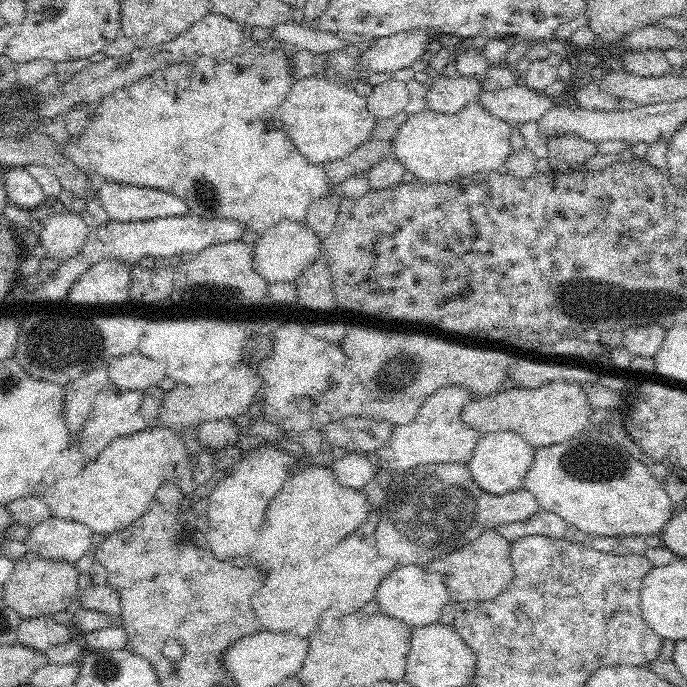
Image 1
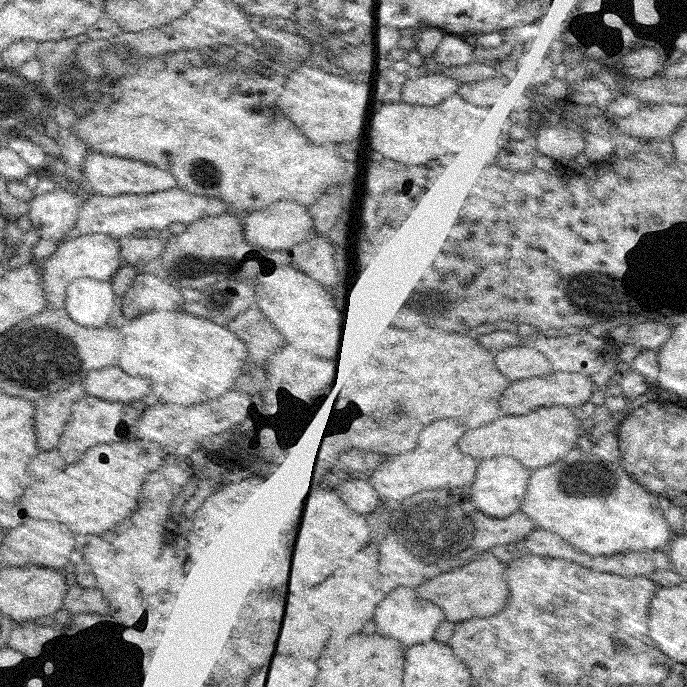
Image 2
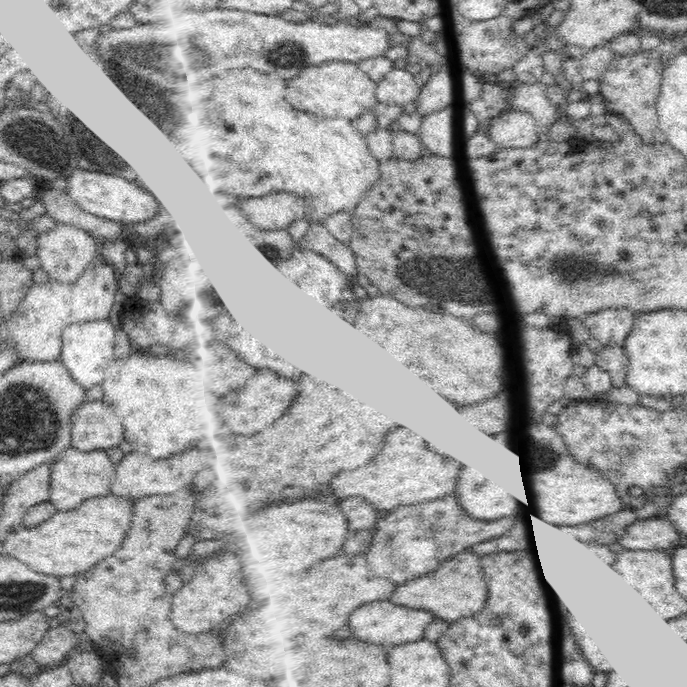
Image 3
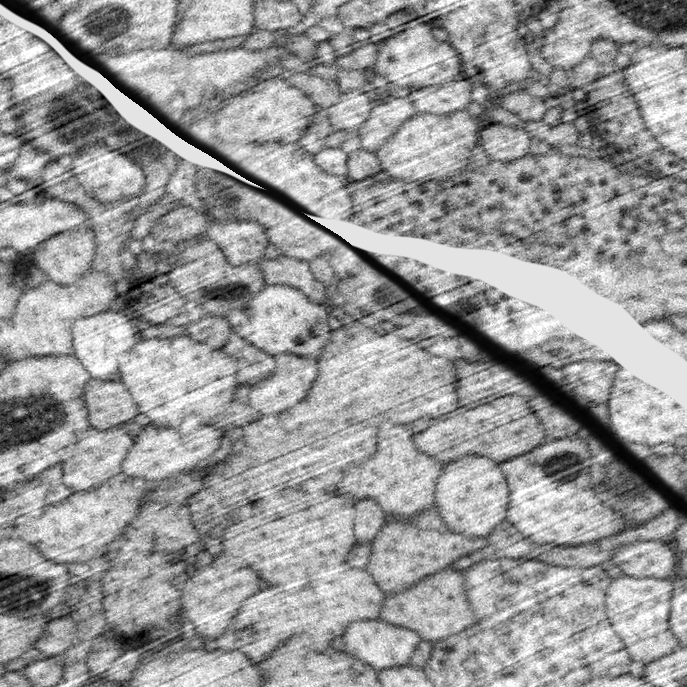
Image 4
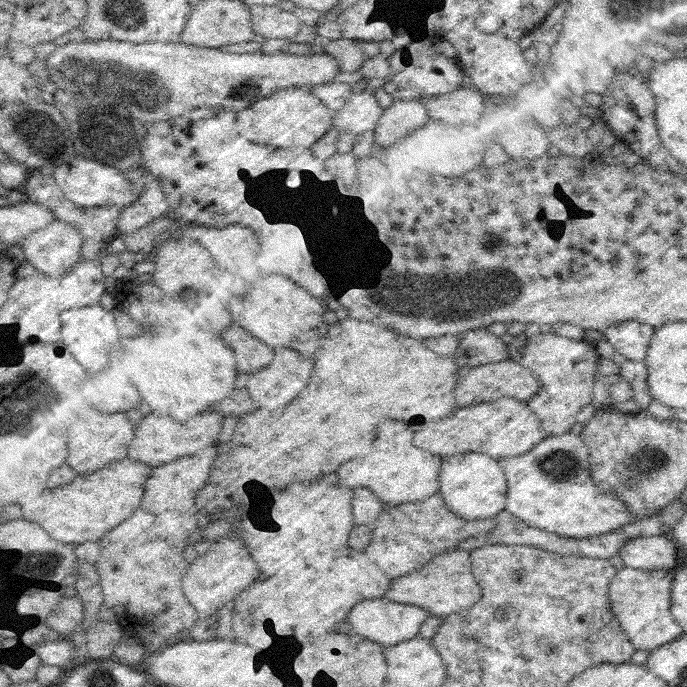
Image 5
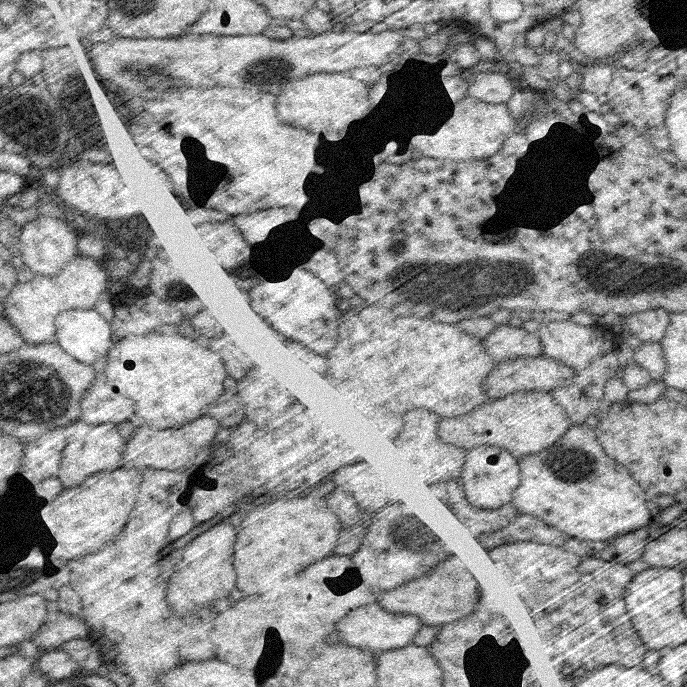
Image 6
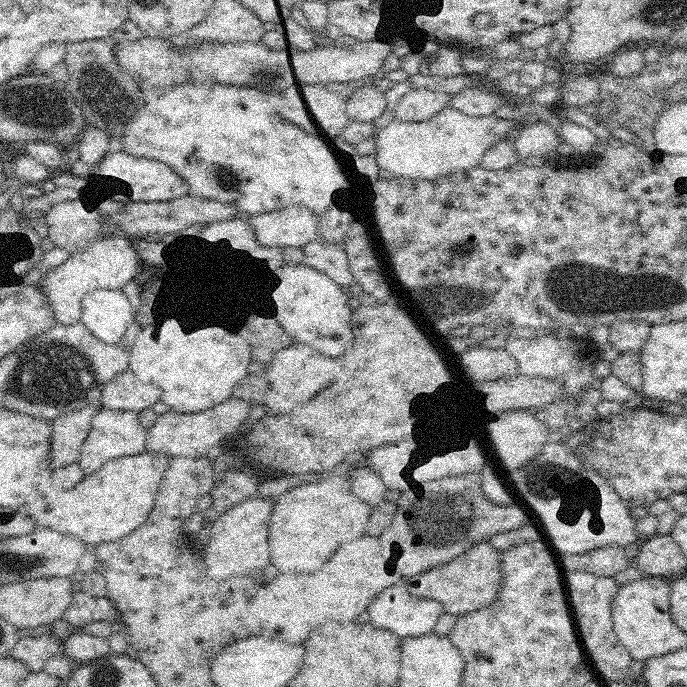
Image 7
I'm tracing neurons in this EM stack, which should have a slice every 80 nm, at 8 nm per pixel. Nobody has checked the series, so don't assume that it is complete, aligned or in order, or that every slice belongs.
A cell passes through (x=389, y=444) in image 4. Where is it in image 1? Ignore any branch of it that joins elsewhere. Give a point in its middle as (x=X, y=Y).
(x=440, y=435)

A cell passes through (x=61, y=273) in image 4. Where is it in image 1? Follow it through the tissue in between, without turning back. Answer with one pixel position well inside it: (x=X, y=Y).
(x=63, y=234)

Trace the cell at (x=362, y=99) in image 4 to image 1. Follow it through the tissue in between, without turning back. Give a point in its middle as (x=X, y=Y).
(x=387, y=99)

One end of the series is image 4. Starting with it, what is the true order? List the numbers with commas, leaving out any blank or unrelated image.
4, 5, 3, 6, 7, 2, 1

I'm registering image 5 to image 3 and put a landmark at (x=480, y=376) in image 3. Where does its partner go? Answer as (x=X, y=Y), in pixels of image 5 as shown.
(x=446, y=394)

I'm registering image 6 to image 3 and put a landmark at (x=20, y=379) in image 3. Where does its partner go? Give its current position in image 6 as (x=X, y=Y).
(x=18, y=362)

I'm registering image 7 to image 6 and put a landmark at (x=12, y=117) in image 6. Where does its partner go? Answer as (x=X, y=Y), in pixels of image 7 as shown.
(x=30, y=108)

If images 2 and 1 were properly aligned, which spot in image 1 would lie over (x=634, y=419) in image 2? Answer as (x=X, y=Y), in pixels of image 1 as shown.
(x=637, y=399)

